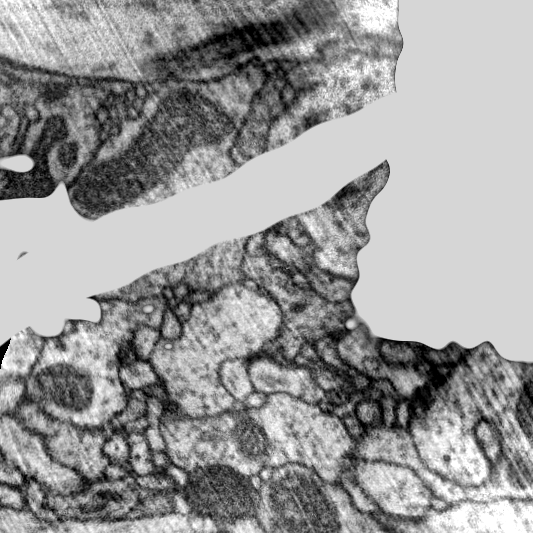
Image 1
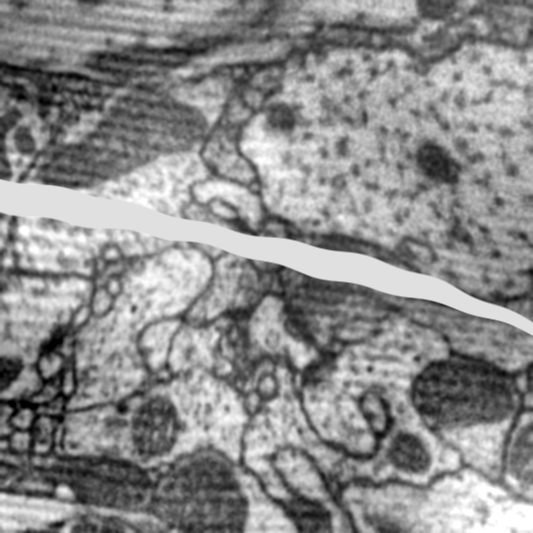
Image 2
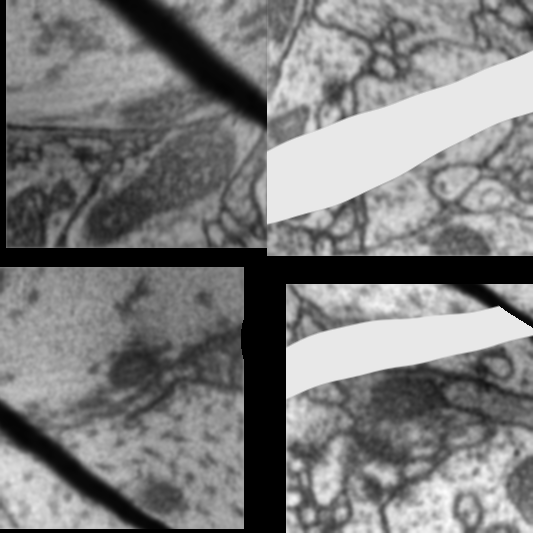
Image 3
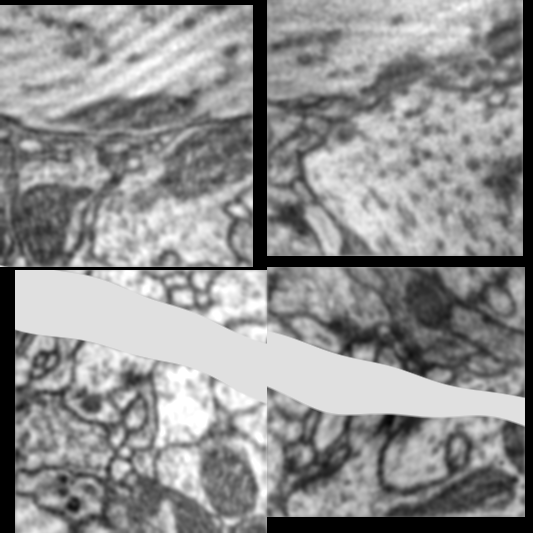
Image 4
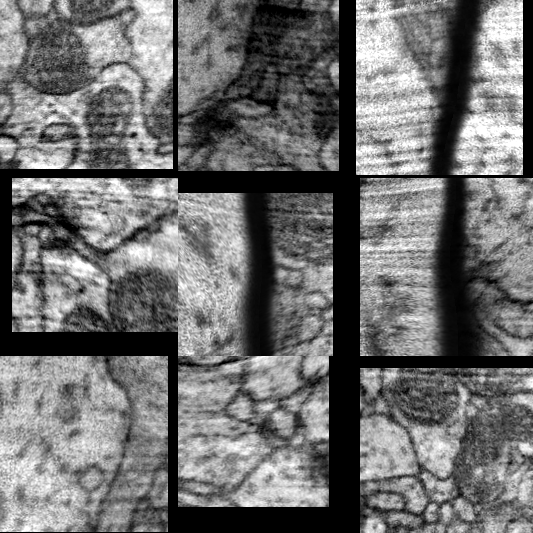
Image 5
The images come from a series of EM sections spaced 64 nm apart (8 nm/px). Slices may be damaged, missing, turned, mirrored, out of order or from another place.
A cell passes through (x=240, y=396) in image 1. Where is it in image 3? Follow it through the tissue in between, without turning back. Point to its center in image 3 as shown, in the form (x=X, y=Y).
(x=451, y=183)

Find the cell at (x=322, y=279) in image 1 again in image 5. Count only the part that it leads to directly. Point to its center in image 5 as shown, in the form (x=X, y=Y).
(x=267, y=90)

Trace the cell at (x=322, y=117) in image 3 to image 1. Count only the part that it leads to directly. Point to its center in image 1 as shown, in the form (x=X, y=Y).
(x=142, y=375)

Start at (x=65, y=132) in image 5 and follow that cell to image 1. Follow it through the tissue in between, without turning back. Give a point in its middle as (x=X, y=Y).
(x=491, y=441)

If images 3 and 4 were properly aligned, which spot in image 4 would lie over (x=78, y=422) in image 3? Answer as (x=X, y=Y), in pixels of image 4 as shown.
(x=455, y=82)

